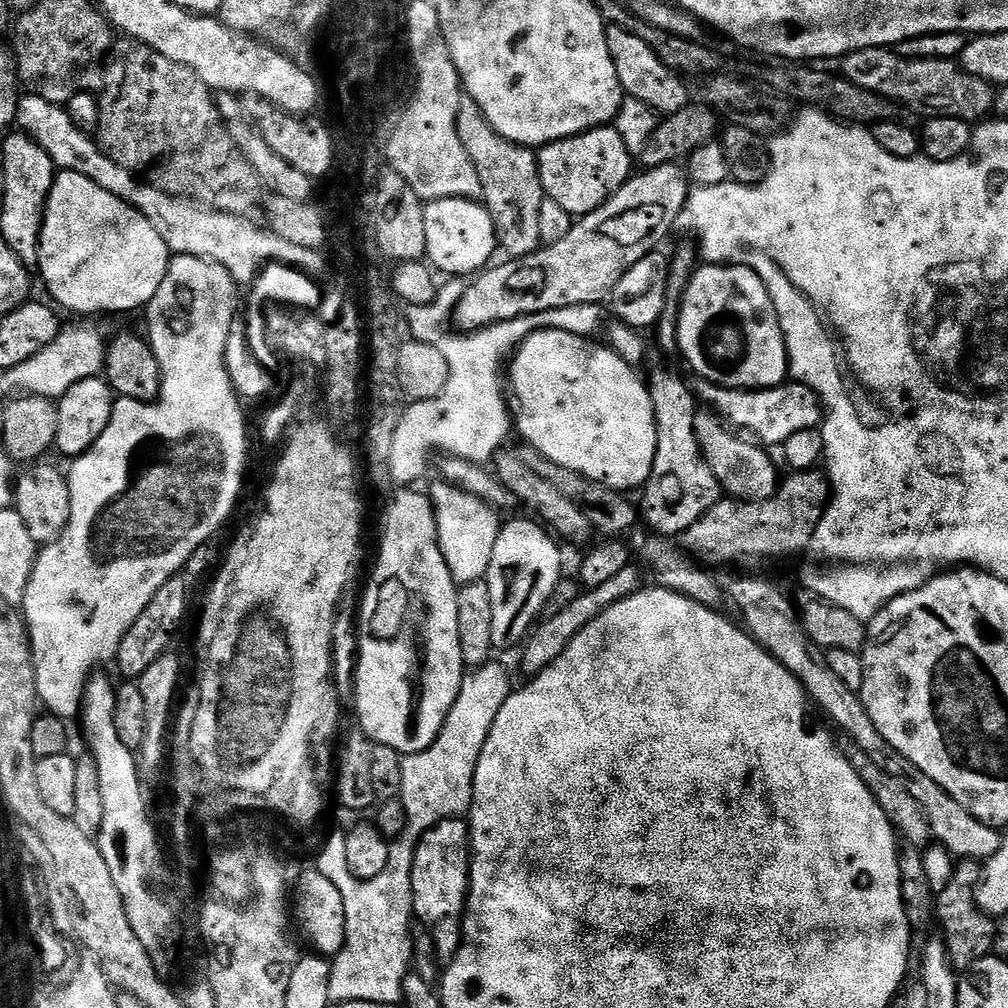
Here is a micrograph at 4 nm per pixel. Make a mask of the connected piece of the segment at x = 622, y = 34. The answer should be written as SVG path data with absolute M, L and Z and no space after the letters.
M615 26L607 29L608 45L610 46L610 58L614 58L614 70L618 70L618 82L624 87L625 93L631 99L642 102L651 108L653 113L661 117L672 116L678 110L682 110L690 102L685 77L679 72L670 70L662 58L642 38L630 34L625 28Z

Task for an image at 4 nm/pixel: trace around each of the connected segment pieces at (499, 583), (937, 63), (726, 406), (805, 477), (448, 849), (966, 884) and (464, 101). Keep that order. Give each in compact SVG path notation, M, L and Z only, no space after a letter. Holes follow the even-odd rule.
M535 519L532 520L512 520L509 524L507 521L498 534L498 542L494 542L494 558L490 558L486 579L490 590L490 606L494 606L492 646L496 650L512 647L515 649L517 646L523 645L528 633L537 623L547 598L553 593L562 577L559 548L561 545Z
M867 48L843 57L842 64L843 76L854 82L854 86L862 86L862 90L895 100L905 109L980 122L996 107L996 88L950 60L908 60L892 48Z
M697 379L694 384L696 399L701 405L721 417L732 419L731 427L755 438L761 445L783 446L786 438L807 428L820 428L825 409L820 403L820 395L810 386L785 382L773 388L723 388L708 380ZM744 431L744 432L743 432ZM752 435L752 436L751 436ZM757 436L757 437L756 437Z
M820 470L793 471L779 481L776 493L765 500L721 498L682 537L682 547L705 565L733 564L736 570L760 570L763 564L803 557L810 538L832 499L832 485Z
M463 819L438 822L438 826L420 837L414 850L412 910L415 919L429 931L441 961L453 960L464 938L464 914L471 878L470 828Z
M960 860L957 868L953 870L952 877L944 889L939 889L936 896L935 923L944 933L942 939L948 947L948 957L952 967L957 970L966 970L974 966L982 958L993 955L996 944L997 921L987 916L976 904L976 888L982 879L982 868L977 861Z
M466 94L460 98L456 125L458 138L462 138L466 154L470 154L474 170L478 170L482 203L493 219L499 247L503 250L505 248L507 255L512 258L528 256L531 252L538 251L542 247L541 211L546 197L536 161L537 153L502 138L502 134L498 134L482 114L478 102Z

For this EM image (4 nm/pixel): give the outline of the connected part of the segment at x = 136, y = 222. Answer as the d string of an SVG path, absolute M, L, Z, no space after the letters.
M57 171L44 208L38 276L40 272L51 299L65 313L81 312L81 317L96 318L92 316L99 312L143 309L158 294L169 263L162 234L139 210L102 190L86 174Z

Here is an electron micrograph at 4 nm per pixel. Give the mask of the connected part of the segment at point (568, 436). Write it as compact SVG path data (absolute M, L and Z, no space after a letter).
M562 330L531 332L520 341L510 360L514 428L527 447L542 453L550 462L628 494L631 488L643 489L654 466L654 450L658 446L654 402L647 383L636 377L637 369L633 365L626 363L611 347L592 343L596 342Z

